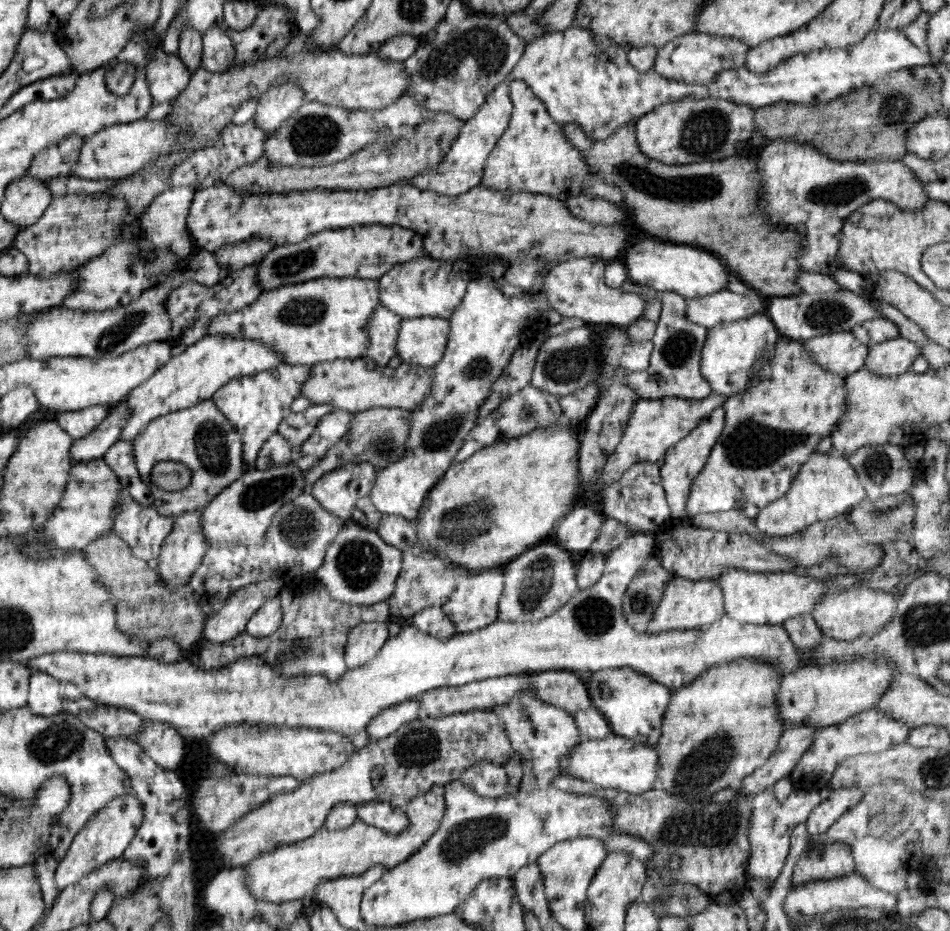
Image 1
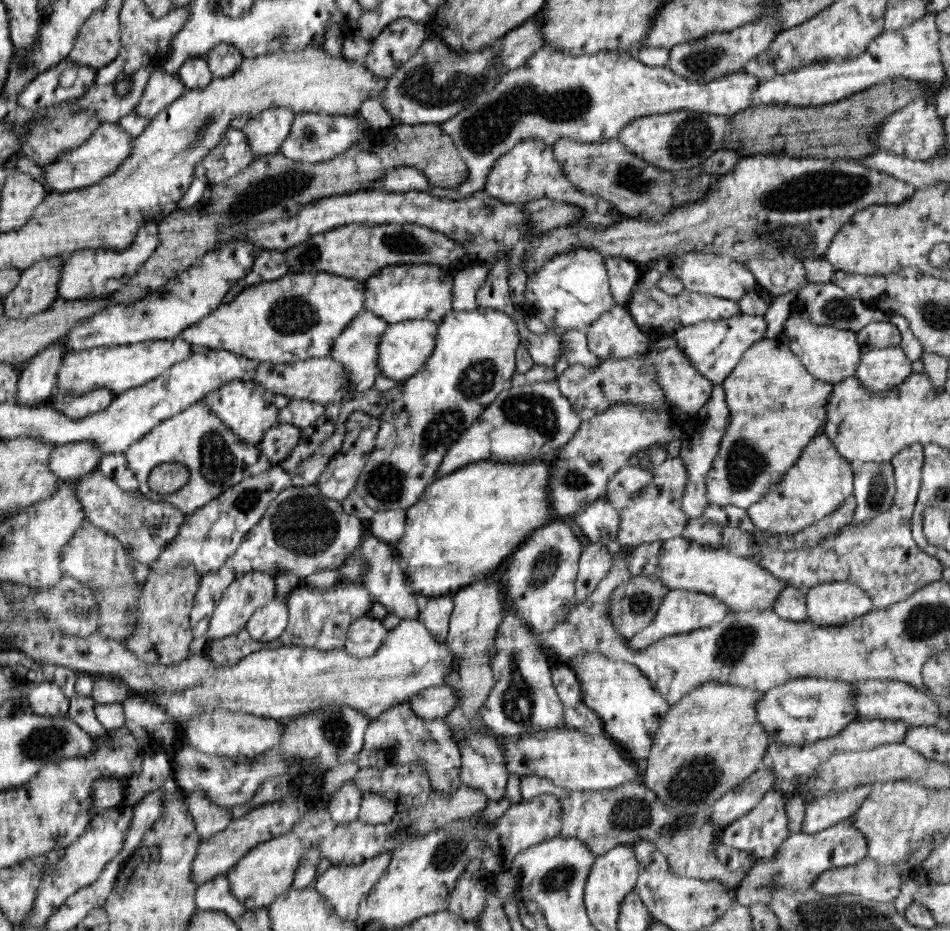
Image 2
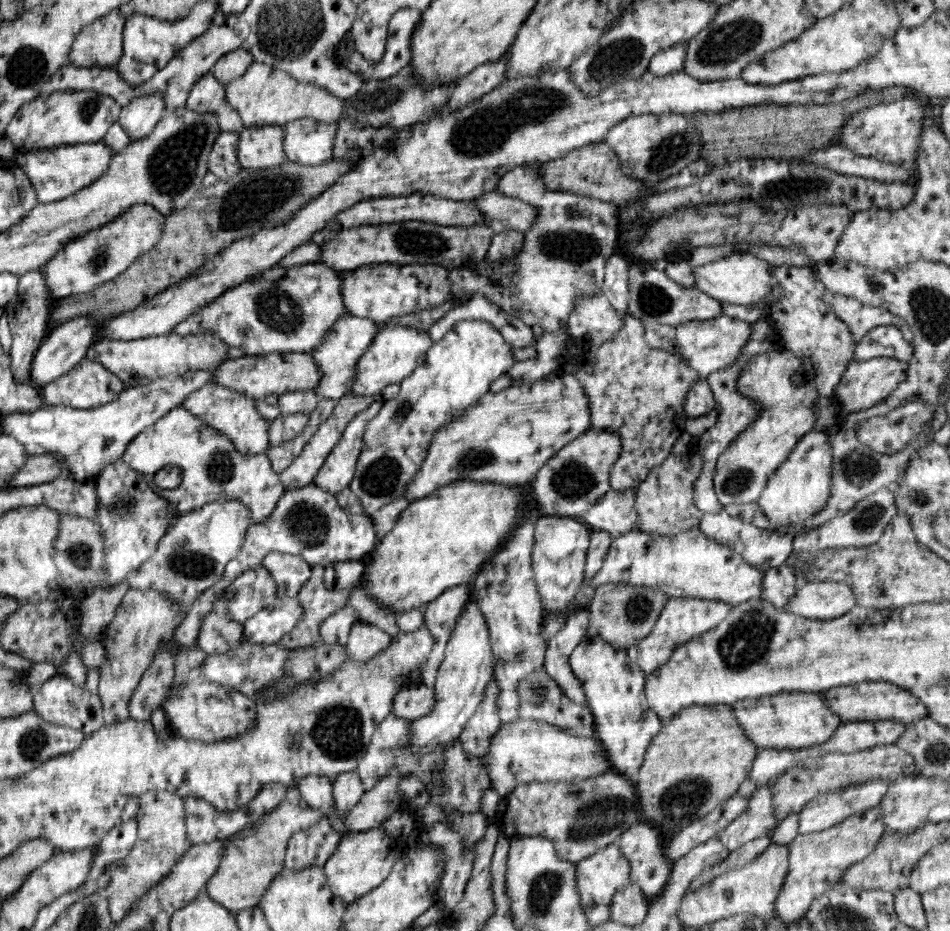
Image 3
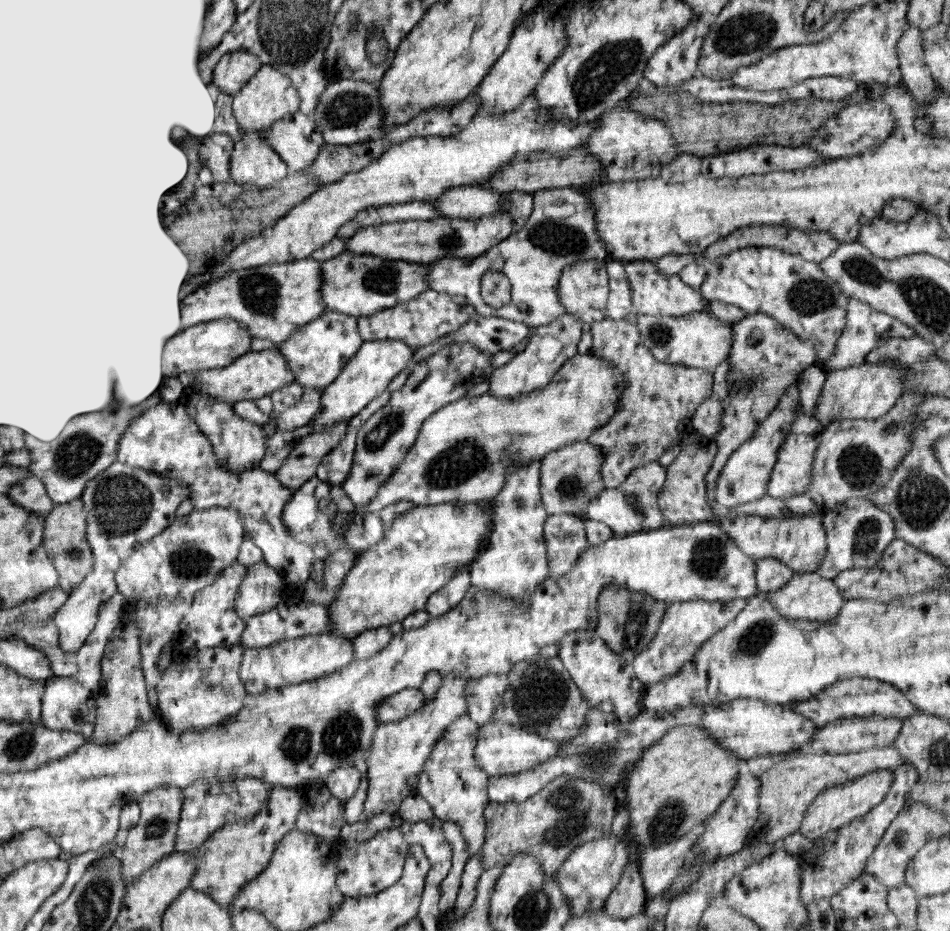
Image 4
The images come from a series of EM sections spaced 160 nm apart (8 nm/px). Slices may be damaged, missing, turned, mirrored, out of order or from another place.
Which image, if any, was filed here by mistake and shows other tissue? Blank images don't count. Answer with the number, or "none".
none

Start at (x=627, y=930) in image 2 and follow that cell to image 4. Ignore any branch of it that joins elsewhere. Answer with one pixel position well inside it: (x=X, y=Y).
(x=627, y=899)

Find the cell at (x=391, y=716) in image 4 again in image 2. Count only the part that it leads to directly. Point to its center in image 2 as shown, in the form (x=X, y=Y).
(x=434, y=704)

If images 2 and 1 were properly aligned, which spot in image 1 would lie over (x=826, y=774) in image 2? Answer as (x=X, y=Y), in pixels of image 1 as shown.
(x=826, y=774)

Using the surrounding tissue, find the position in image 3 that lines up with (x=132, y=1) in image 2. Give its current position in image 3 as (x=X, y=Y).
(x=132, y=1)

